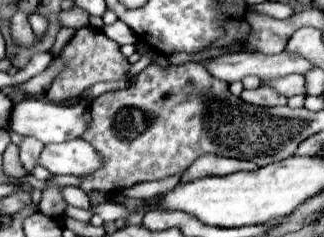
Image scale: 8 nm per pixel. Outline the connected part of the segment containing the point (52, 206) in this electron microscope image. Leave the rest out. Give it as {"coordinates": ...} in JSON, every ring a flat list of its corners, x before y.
{"coordinates":[[48,186,44,192,42,192,42,202,38,204,38,210,46,216,62,216,66,208,66,202,64,198,60,196,60,188,58,186]]}

